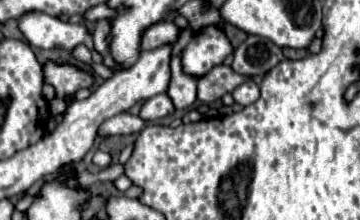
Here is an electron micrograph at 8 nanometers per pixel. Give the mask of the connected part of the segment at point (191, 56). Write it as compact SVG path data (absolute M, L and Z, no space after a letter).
M205 26L183 48L181 64L189 76L199 78L213 66L221 64L231 52L233 46L223 30L217 26Z

